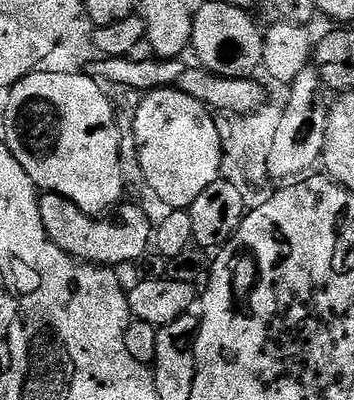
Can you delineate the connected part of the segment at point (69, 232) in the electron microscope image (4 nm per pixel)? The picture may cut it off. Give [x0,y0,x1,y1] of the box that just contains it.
[38,193,152,269]

